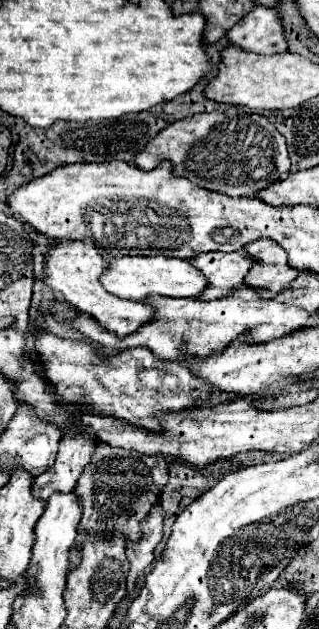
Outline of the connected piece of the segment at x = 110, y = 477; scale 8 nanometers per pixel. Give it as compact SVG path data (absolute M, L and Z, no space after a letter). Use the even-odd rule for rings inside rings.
M98 441L92 461L84 467L76 489L82 497L84 515L78 523L76 543L82 541L82 529L94 529L94 533L126 533L126 537L138 537L138 521L146 515L146 509L154 505L164 485L168 483L168 465L162 455L154 457L110 457L108 445Z

